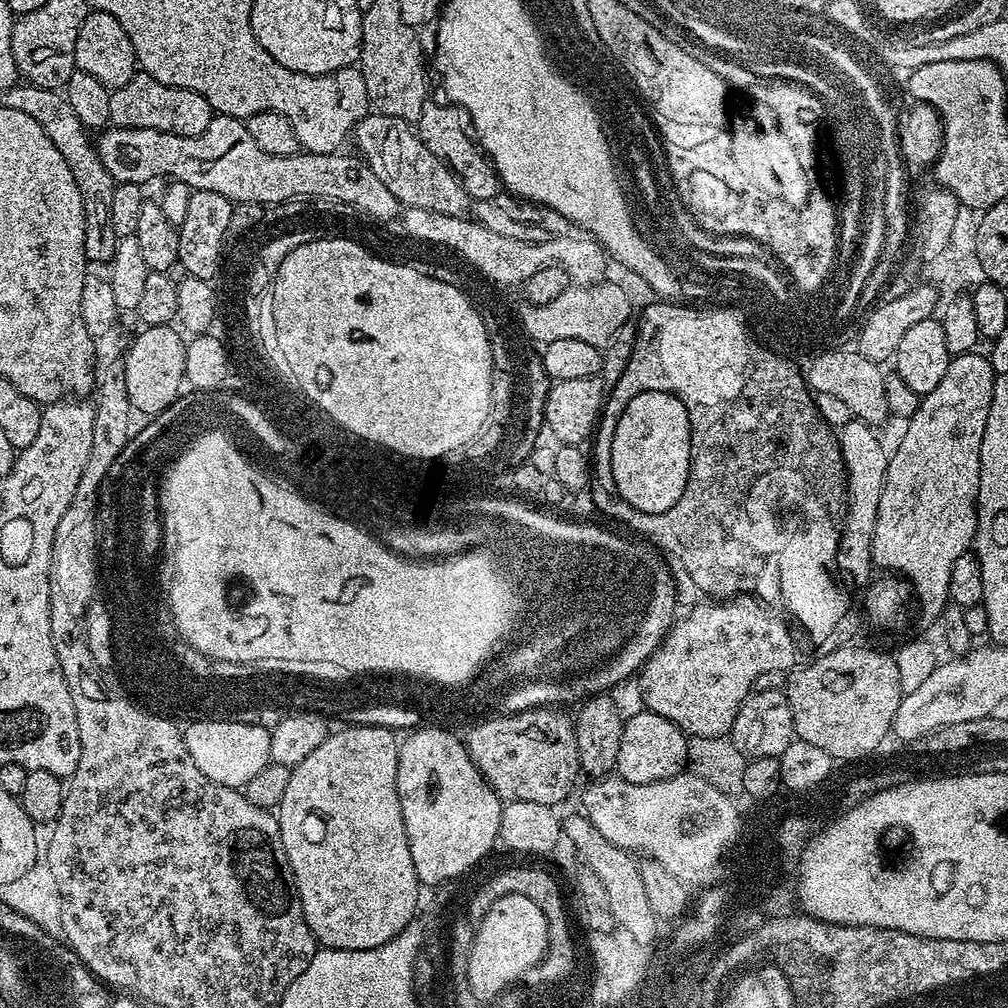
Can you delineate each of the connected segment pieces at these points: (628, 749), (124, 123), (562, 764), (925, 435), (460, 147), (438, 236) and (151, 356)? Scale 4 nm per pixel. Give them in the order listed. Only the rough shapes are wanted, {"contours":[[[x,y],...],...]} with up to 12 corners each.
{"contours":[[[647,710],[624,720],[615,771],[649,784],[680,775],[689,737]],[[137,74],[111,89],[118,128],[197,136],[210,102]],[[555,707],[493,715],[468,753],[501,801],[560,806],[581,775]],[[951,357],[891,449],[872,562],[939,621],[996,371]],[[424,103],[414,124],[472,202],[502,192],[459,104]],[[407,207],[405,237],[452,248],[486,279],[520,286],[553,266],[580,286],[605,279],[595,239],[541,244],[467,215]],[[145,327],[122,356],[133,408],[151,418],[185,387],[185,337]]]}

